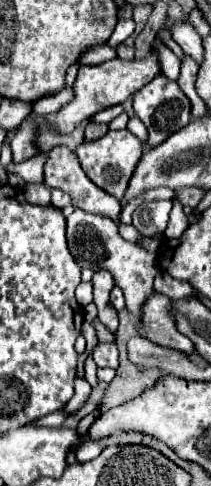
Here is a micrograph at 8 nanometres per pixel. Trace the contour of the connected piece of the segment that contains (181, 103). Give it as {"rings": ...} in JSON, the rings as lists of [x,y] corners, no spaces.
{"rings":[[[158,75],[154,81],[144,85],[136,95],[134,95],[134,113],[144,121],[148,129],[148,149],[164,143],[172,133],[182,129],[184,125],[190,123],[190,101],[188,97],[180,91],[178,83],[166,79],[164,75]]]}

